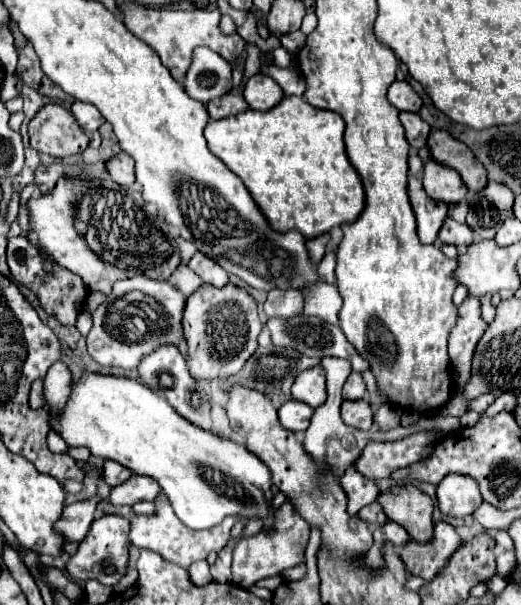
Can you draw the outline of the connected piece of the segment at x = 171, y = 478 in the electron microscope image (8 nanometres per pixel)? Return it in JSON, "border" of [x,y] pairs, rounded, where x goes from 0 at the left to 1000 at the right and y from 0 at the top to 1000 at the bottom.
{"border":[[[163,615],[152,631],[140,631],[136,658],[129,661],[113,691],[98,688],[98,704],[121,721],[132,737],[167,737],[179,754],[209,757],[259,783],[290,787],[305,797],[309,810],[324,820],[324,830],[340,850],[340,856],[363,869],[367,876],[397,876],[424,866],[436,853],[451,853],[459,860],[501,860],[505,879],[520,879],[528,866],[528,840],[509,813],[493,803],[493,797],[520,797],[516,774],[482,750],[470,737],[413,721],[367,698],[359,698],[336,674],[282,638],[248,625],[217,625]]]}

